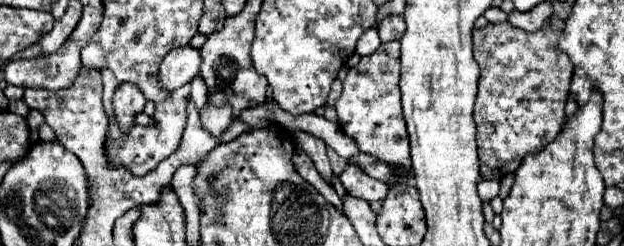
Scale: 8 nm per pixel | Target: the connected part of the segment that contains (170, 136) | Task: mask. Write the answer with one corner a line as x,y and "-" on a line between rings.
107,69
101,71
103,75
103,106
107,115
109,115
109,135
107,135
107,145
105,145
105,151
107,151
107,157
109,161
115,165
125,165
133,175
147,175
149,171
153,171
163,159
167,159
181,143
181,135
183,135
183,129
185,129
185,121
187,121
187,97
191,93
190,84
184,85
179,89
173,91
171,99
166,99
162,103
155,105
155,115
153,115
153,125
147,125
147,127
139,127
135,125
131,135
125,135
119,131
117,123
115,123
115,117
113,117
113,111
111,111
111,98
115,89
121,85
115,75

